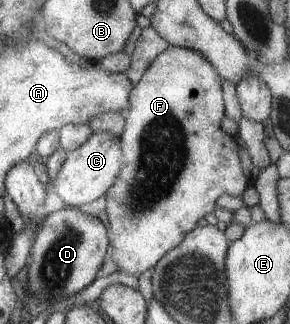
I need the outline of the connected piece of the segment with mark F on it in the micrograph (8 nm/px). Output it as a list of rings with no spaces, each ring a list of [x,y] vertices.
[[[169,45],[162,53],[159,53],[143,71],[139,82],[131,87],[128,94],[128,107],[123,113],[124,127],[119,136],[122,146],[119,174],[114,183],[104,192],[106,207],[105,212],[109,221],[109,241],[105,259],[111,259],[116,265],[116,270],[131,276],[139,276],[143,271],[151,268],[171,247],[177,246],[183,237],[195,226],[195,222],[205,214],[214,210],[213,204],[221,194],[241,197],[243,190],[250,186],[248,180],[241,171],[237,143],[232,136],[227,135],[219,127],[219,122],[224,115],[224,100],[222,97],[222,80],[215,72],[211,63],[196,50],[189,47]]]

